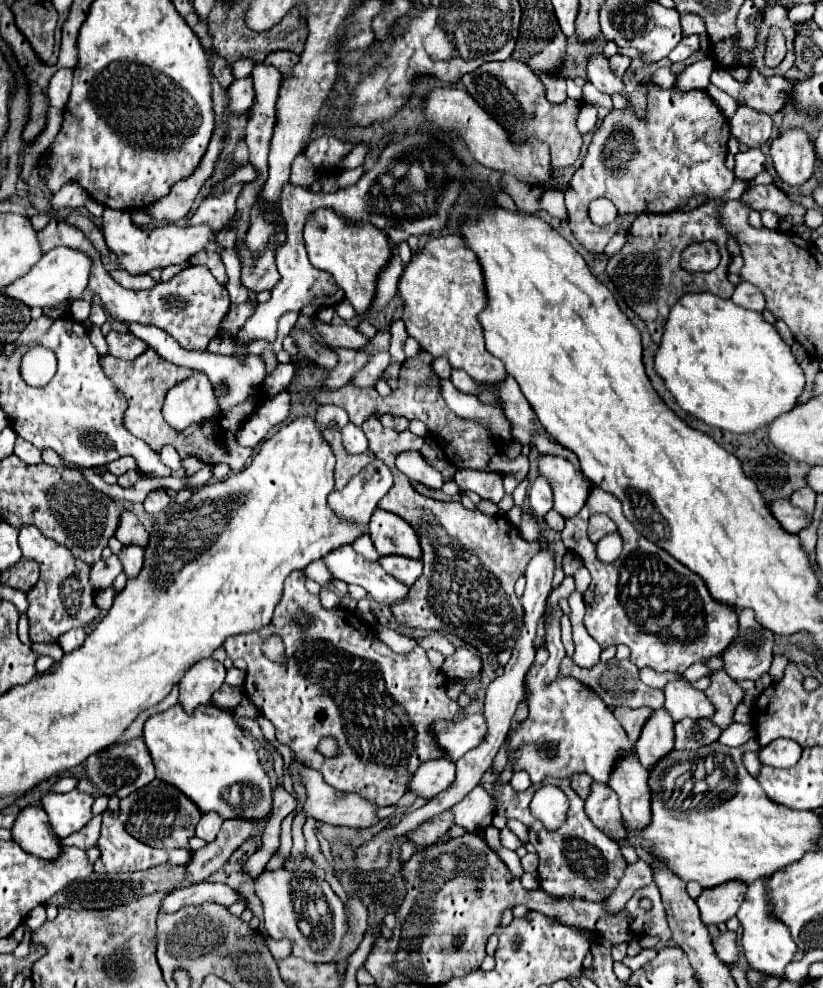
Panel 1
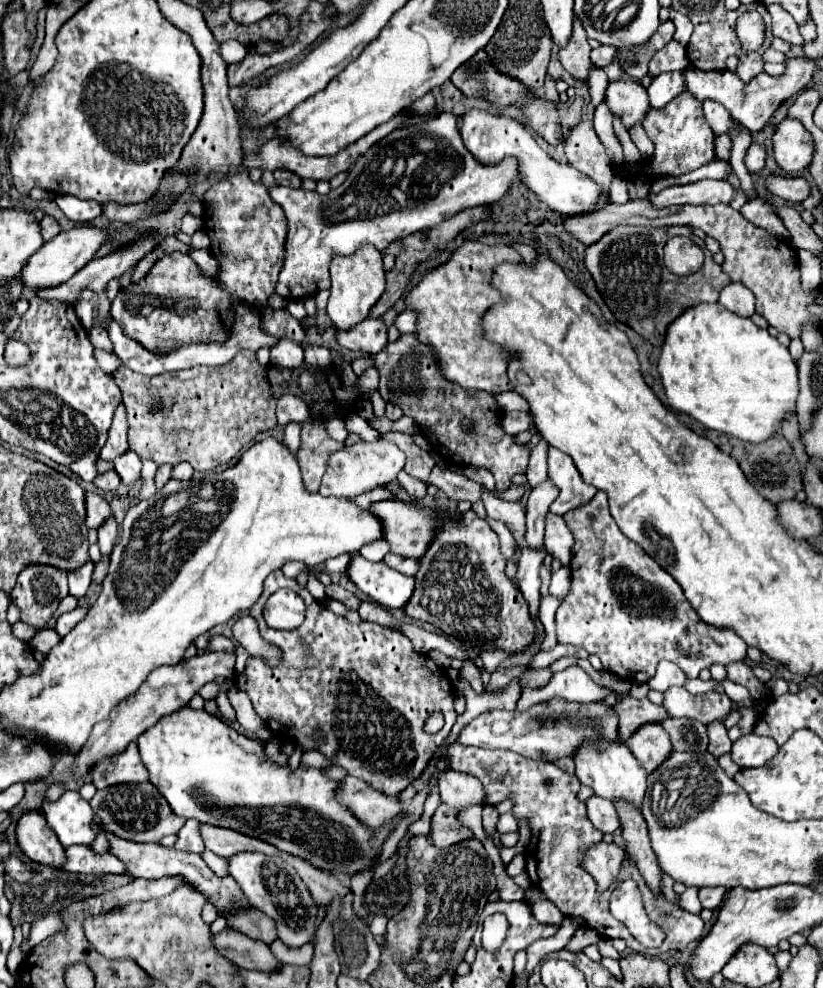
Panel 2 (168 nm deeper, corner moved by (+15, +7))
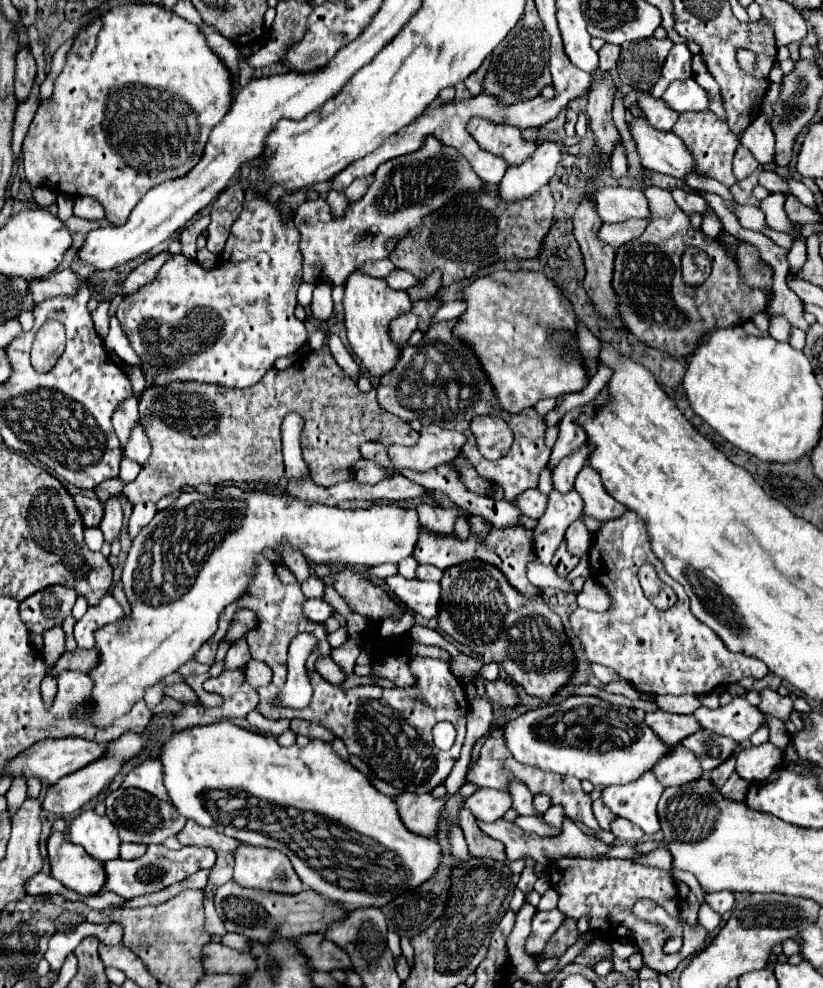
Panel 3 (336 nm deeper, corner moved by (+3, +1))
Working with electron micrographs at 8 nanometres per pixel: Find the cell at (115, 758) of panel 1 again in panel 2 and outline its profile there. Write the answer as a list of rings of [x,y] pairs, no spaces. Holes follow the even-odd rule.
[[[131,744],[123,754],[101,760],[101,764],[93,766],[89,776],[99,790],[113,784],[133,784],[149,780],[147,768],[143,766],[139,758],[139,748],[135,744]]]

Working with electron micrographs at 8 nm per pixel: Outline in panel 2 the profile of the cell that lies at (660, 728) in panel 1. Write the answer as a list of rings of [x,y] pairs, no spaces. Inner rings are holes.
[[[641,726],[641,730],[627,740],[627,748],[647,772],[659,768],[673,750],[669,734],[663,730],[663,726]]]

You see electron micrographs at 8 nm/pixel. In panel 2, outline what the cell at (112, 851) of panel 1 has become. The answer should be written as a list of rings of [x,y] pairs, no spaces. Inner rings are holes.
[[[107,834],[107,838],[111,842],[111,852],[117,854],[117,858],[123,858],[127,870],[133,876],[147,878],[147,880],[157,880],[157,878],[163,878],[163,876],[181,876],[195,890],[199,890],[207,898],[207,902],[211,902],[217,908],[217,914],[221,918],[225,918],[227,914],[237,914],[245,908],[251,908],[251,902],[245,898],[245,894],[241,892],[237,882],[233,882],[233,878],[229,878],[229,876],[223,876],[223,878],[215,876],[207,868],[207,864],[203,862],[203,858],[199,854],[185,854],[185,852],[179,852],[179,850],[165,848],[161,844],[137,844],[137,842],[113,838],[113,834]]]

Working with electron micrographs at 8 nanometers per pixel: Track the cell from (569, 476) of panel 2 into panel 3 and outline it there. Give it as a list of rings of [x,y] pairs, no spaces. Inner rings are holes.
[[[589,466],[581,468],[581,472],[577,474],[575,488],[585,504],[583,512],[581,512],[583,516],[605,522],[611,518],[619,518],[625,512],[623,504],[605,492],[605,488],[601,484],[601,476]]]

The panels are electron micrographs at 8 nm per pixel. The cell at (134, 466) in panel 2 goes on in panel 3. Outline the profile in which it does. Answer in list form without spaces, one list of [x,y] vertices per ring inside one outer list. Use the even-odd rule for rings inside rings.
[[[141,426],[133,428],[131,440],[129,440],[127,448],[125,448],[125,458],[135,460],[135,462],[139,462],[143,466],[143,462],[149,458],[149,454],[151,454],[151,444],[149,444],[149,438],[145,436],[143,428]]]

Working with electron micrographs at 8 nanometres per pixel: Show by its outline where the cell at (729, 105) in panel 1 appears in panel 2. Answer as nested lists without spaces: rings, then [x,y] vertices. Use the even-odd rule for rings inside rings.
[[[703,102],[703,110],[705,110],[705,120],[715,134],[729,134],[735,130],[733,118],[725,110],[725,106],[717,102]]]

